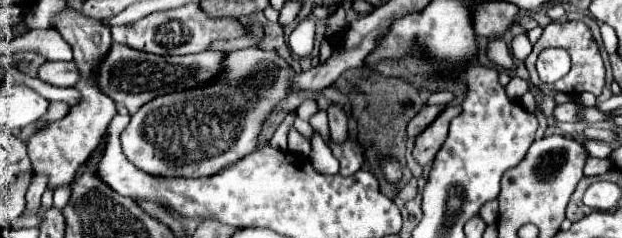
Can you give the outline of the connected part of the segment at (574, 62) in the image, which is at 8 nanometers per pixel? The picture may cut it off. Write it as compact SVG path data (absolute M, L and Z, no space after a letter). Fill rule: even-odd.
M582 21L550 23L550 25L544 29L542 37L536 41L532 53L530 53L530 55L526 57L526 61L524 61L526 69L530 71L532 83L534 83L536 87L540 87L540 89L552 89L548 83L542 83L542 81L538 79L538 73L536 73L536 67L534 67L538 53L540 53L542 49L548 49L548 47L562 47L562 49L566 49L566 51L570 53L571 59L571 69L567 75L556 81L555 91L567 94L591 92L596 95L596 97L602 93L602 89L604 89L604 77L606 77L606 75L604 75L604 61L602 61L602 55L600 55L600 51L598 51L596 39L592 37L592 31L588 29L586 23L582 23ZM596 77L598 77L598 81L596 81Z

